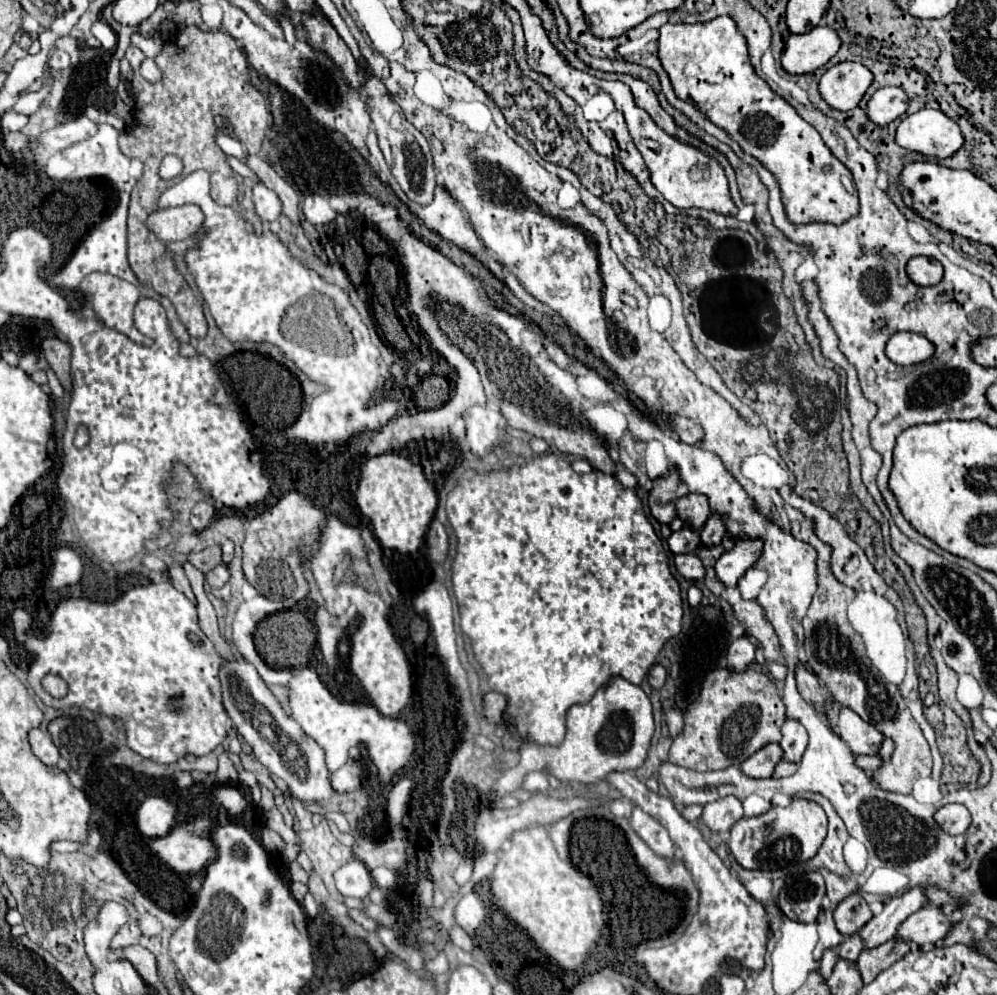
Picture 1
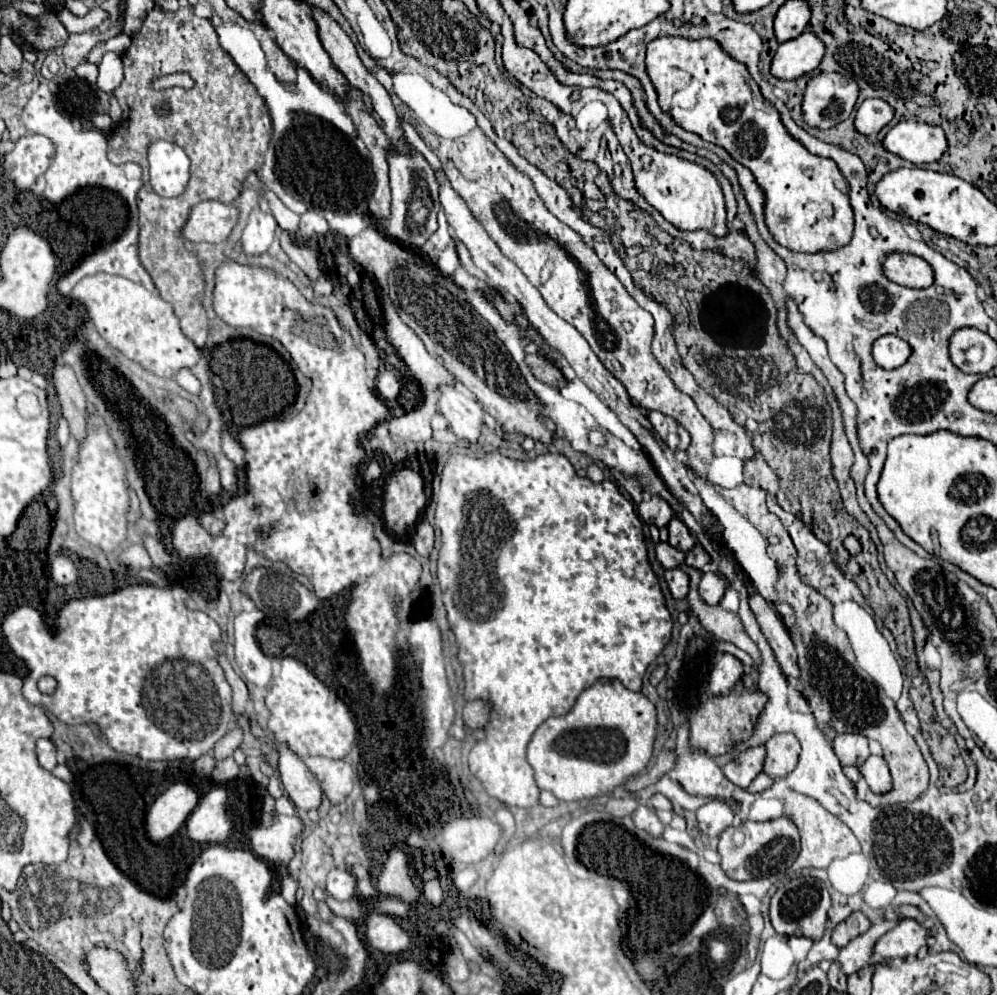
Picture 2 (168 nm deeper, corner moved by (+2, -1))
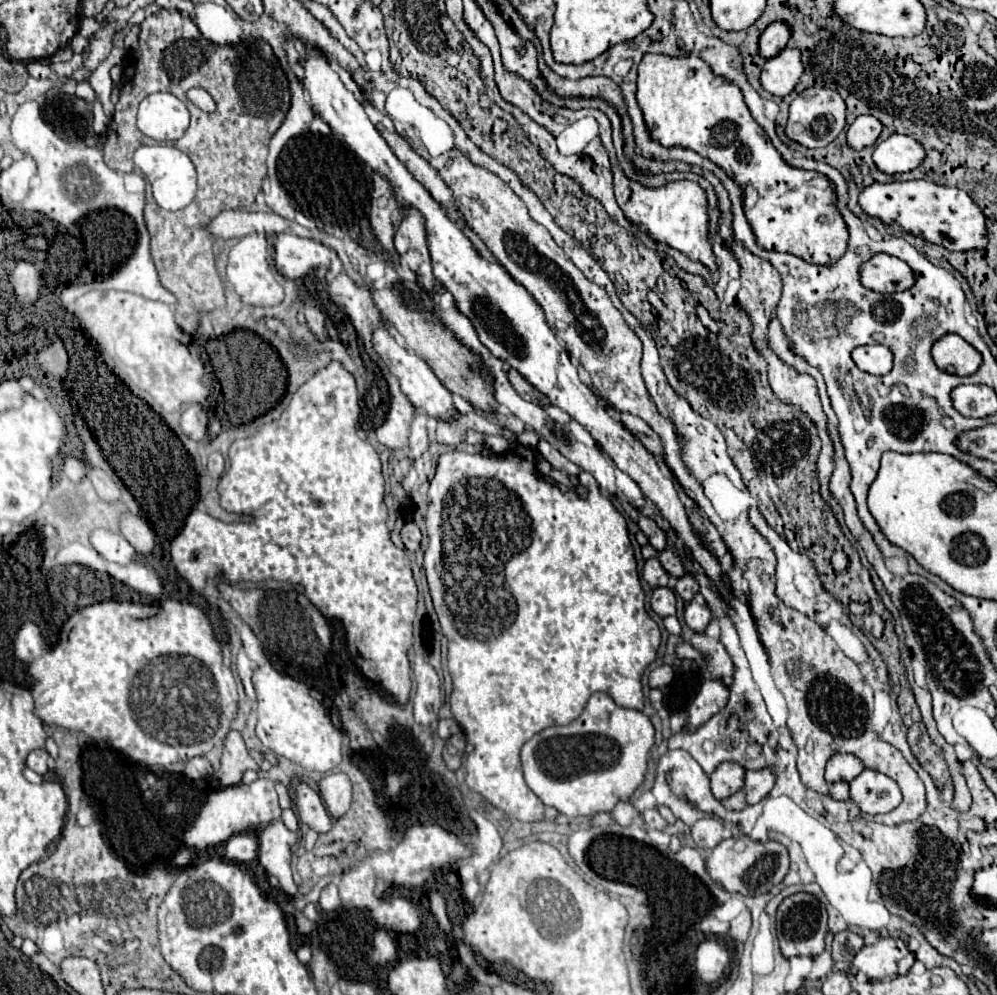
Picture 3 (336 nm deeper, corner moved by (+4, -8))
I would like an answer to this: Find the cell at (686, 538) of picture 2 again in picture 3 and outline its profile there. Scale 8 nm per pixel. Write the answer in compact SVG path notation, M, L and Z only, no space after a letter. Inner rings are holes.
M664 549L664 551L658 555L658 559L660 559L660 563L662 563L662 567L666 569L668 575L672 575L672 577L676 577L676 579L680 579L680 577L684 575L684 565L682 565L680 557L674 555L674 551Z

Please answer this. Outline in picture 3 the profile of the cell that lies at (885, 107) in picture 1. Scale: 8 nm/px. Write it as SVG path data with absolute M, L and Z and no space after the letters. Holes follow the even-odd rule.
M862 115L848 129L848 145L856 151L870 147L878 139L880 131L882 131L882 123L876 117Z

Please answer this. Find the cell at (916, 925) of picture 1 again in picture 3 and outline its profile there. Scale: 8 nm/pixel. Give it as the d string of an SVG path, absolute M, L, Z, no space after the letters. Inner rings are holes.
M884 937L876 945L864 945L852 959L852 967L870 979L882 979L896 973L898 959L908 955L908 947L902 939Z

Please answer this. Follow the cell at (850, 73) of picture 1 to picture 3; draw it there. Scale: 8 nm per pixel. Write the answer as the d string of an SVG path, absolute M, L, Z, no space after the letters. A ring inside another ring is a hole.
M810 87L810 89L804 89L790 103L790 117L784 133L788 139L796 143L816 149L832 143L838 137L838 133L844 129L844 125L846 125L846 103L842 101L842 97L838 97L838 93L826 87Z

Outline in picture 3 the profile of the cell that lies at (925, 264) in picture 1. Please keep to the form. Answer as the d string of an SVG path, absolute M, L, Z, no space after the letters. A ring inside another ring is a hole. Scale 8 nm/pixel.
M878 253L862 265L860 283L878 293L898 293L914 285L914 273L904 261L898 261L898 257Z

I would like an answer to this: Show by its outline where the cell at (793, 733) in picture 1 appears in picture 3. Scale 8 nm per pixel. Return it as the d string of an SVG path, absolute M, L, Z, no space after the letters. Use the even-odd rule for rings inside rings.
M760 769L760 771L746 771L744 775L744 795L746 795L746 805L754 805L762 801L770 789L774 787L774 771L772 769Z

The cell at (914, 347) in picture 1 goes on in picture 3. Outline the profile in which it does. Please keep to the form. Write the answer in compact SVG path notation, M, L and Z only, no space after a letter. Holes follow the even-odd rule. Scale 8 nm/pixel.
M862 345L852 351L854 363L870 375L886 375L892 369L892 353L884 345Z

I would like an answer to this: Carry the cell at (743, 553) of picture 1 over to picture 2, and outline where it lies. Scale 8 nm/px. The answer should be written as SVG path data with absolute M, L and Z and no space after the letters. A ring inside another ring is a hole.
M706 572L700 582L700 596L708 604L718 604L728 588L728 580L718 572Z

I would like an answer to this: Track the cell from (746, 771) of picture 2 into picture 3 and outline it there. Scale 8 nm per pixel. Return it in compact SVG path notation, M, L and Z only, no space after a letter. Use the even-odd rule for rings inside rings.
M728 761L718 765L714 769L714 773L710 775L710 787L712 787L712 795L716 799L726 799L730 795L734 795L738 789L742 789L742 777L744 777L744 769L740 765L730 765Z

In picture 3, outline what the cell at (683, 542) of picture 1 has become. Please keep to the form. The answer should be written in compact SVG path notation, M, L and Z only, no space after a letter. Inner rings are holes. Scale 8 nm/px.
M650 557L650 559L644 563L642 577L644 577L644 581L646 581L652 589L656 589L656 587L666 587L666 583L668 583L668 579L670 579L670 575L662 569L662 565L660 565L660 561L658 561L656 557Z

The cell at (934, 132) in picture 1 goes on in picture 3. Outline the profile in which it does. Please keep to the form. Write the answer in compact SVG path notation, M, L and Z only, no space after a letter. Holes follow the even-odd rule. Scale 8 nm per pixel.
M890 135L874 149L874 163L882 173L894 175L894 173L906 173L916 169L922 163L924 157L922 145L906 135Z

